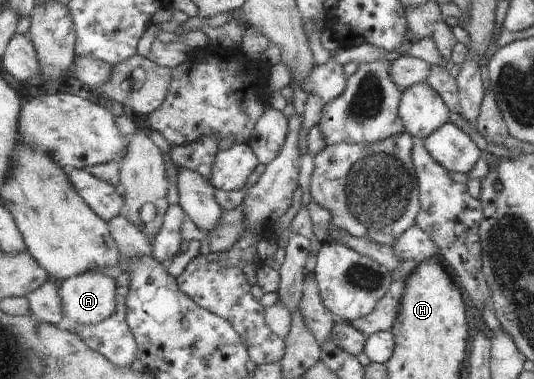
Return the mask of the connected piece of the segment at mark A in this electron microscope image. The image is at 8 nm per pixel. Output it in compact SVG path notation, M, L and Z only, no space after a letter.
M89 271L69 277L68 280L59 283L59 295L63 299L63 311L65 311L66 327L72 325L99 325L108 320L119 307L119 298L117 297L118 283L107 273L98 271Z

